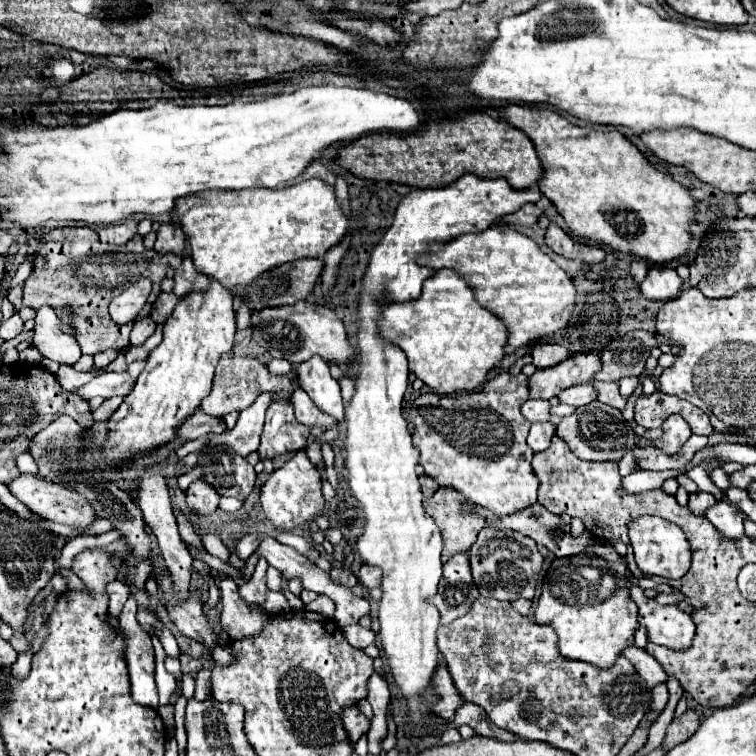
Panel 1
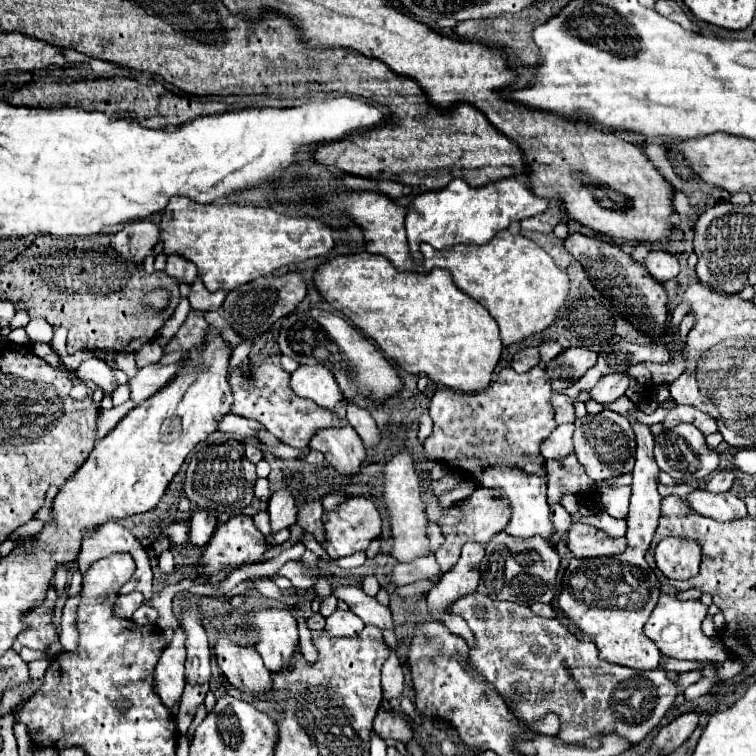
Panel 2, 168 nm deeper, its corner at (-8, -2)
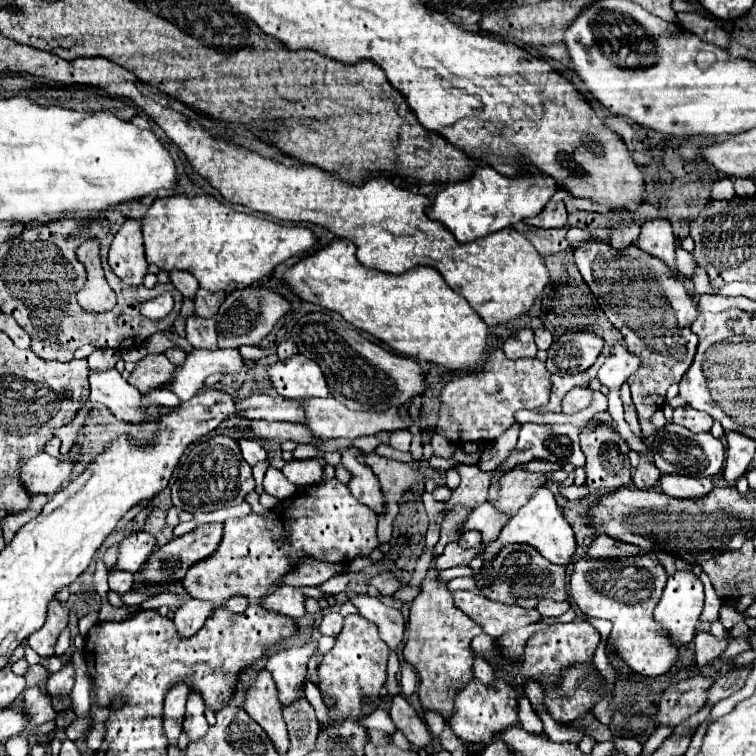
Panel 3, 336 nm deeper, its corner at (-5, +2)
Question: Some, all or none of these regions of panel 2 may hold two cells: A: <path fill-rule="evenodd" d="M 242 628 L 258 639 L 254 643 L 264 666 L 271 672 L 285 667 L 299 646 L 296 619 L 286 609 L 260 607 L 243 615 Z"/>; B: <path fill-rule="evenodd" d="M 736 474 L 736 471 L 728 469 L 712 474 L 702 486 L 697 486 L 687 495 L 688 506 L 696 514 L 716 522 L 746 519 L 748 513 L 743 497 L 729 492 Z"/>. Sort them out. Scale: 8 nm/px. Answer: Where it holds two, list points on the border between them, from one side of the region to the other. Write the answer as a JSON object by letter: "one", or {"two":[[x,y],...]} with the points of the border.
{"A":"one","B":{"two":[[701,487],[714,494],[728,492]]}}

